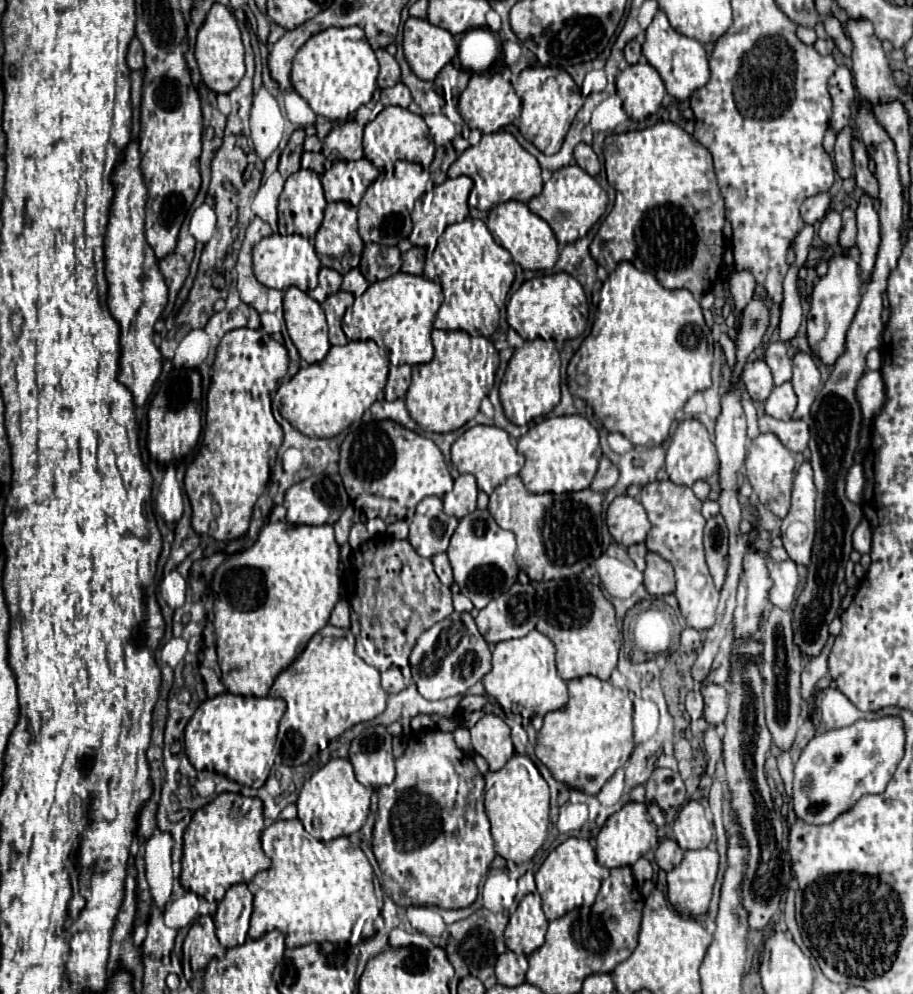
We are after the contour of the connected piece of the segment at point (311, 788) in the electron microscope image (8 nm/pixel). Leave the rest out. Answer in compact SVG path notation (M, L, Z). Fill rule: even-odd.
M335 758L329 760L303 784L297 800L297 818L313 838L335 840L339 836L349 836L357 832L365 824L365 818L369 814L369 798L371 788L365 788L355 780L351 762Z

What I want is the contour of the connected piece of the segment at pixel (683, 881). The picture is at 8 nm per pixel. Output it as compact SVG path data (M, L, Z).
M709 848L687 850L681 864L667 874L667 900L681 916L695 918L695 916L707 912L713 884L717 878L717 862L719 862L717 850L709 850Z

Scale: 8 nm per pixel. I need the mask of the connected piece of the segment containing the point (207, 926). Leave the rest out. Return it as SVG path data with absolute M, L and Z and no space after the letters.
M210 915L199 916L183 942L183 954L189 956L191 970L195 974L203 972L209 964L209 960L217 958L221 960L225 956L226 949L217 940L213 917Z

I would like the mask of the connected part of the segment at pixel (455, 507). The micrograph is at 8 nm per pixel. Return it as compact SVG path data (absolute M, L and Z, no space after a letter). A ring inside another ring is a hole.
M461 474L455 480L451 492L443 496L443 512L449 516L463 518L475 510L477 502L477 482L471 474Z

